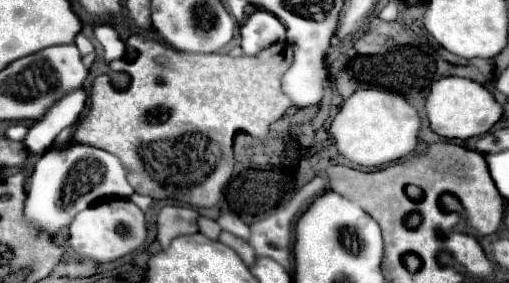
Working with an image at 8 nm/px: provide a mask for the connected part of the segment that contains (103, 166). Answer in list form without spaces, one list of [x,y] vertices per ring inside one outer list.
[[[71,144],[67,148],[49,148],[47,154],[39,158],[31,174],[31,188],[27,192],[25,216],[29,218],[29,222],[37,224],[51,236],[59,236],[61,232],[67,230],[73,216],[91,206],[97,198],[103,196],[129,198],[133,192],[135,190],[127,182],[125,168],[115,154],[85,144]]]

